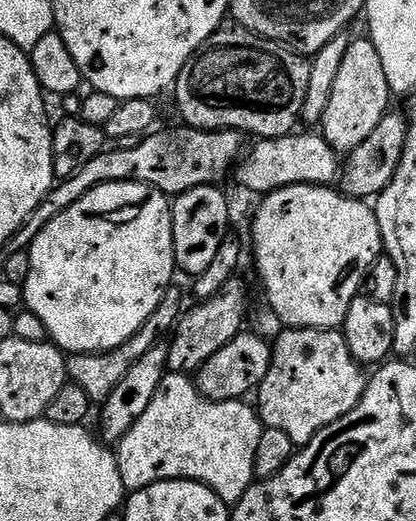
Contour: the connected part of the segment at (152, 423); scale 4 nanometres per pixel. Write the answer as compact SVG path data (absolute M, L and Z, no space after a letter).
M164 374L157 393L153 393L153 401L149 401L149 409L145 409L145 413L141 413L141 417L137 417L118 440L115 460L119 463L124 488L133 492L166 479L191 479L194 483L210 487L224 503L238 503L253 485L257 445L265 430L256 408L247 405L238 399L215 403L206 399L186 374Z

